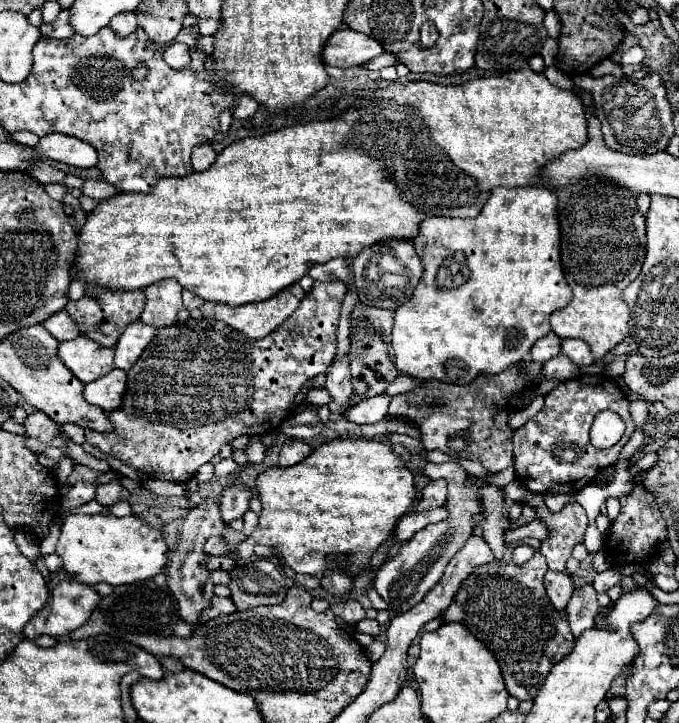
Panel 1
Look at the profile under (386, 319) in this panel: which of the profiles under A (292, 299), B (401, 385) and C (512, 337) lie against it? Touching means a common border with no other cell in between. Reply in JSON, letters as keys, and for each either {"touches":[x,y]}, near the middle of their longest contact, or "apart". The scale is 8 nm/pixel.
{"A":"apart","B":"apart","C":{"touches":[390,335]}}

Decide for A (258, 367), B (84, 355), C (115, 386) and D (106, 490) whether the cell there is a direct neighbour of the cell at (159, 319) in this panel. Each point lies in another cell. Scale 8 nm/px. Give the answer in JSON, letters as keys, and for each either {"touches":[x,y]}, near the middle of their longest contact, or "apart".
{"A":{"touches":[167,326]},"B":"apart","C":"apart","D":"apart"}

